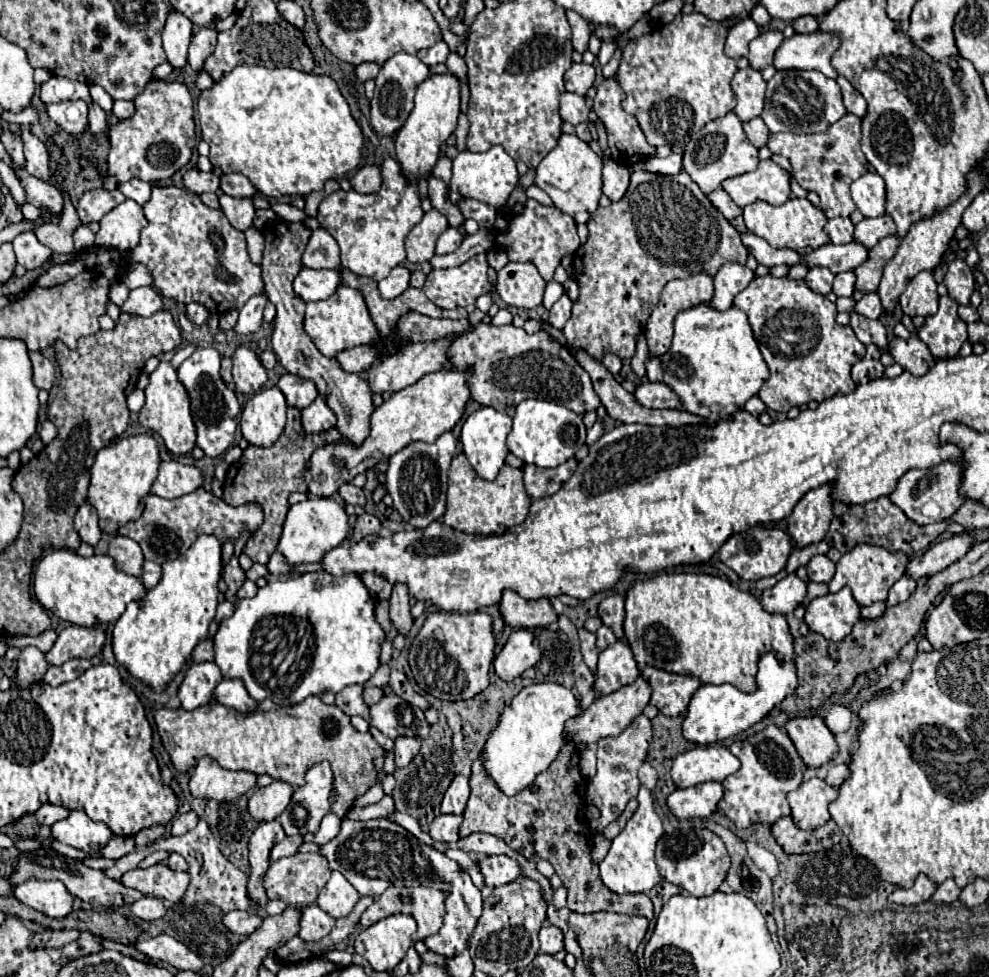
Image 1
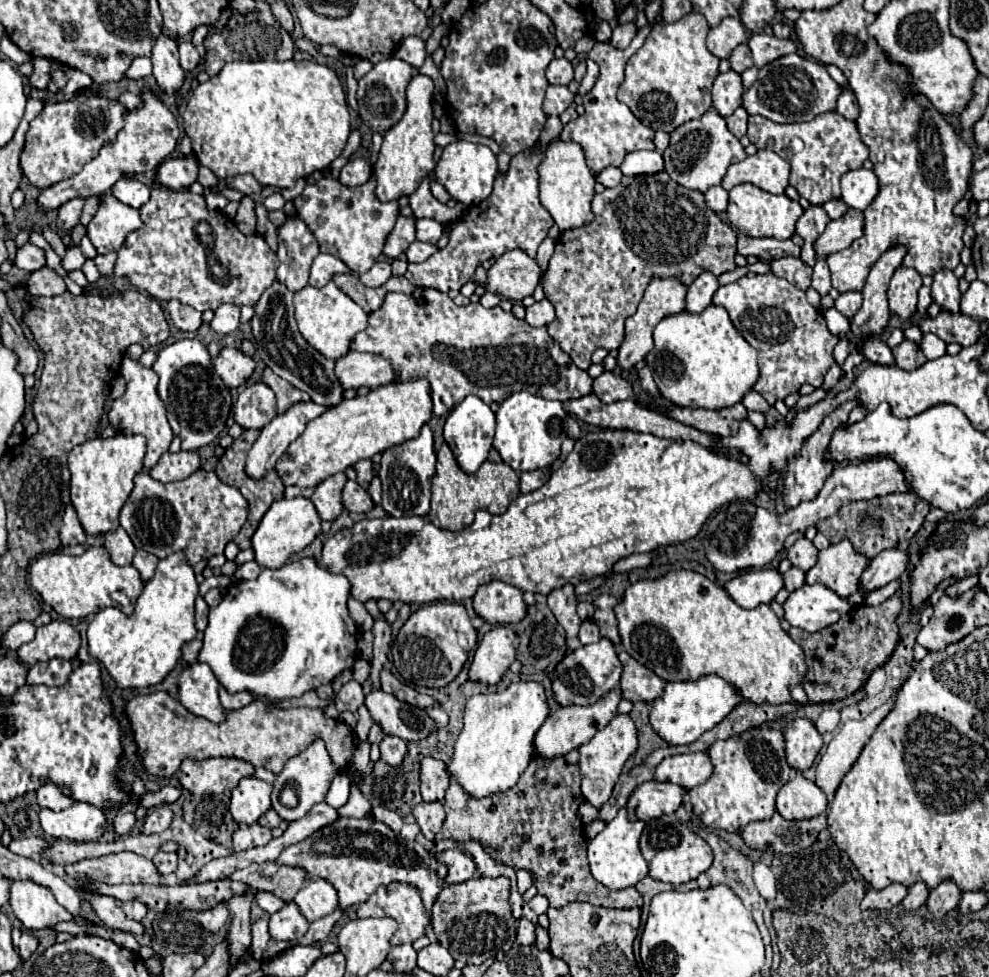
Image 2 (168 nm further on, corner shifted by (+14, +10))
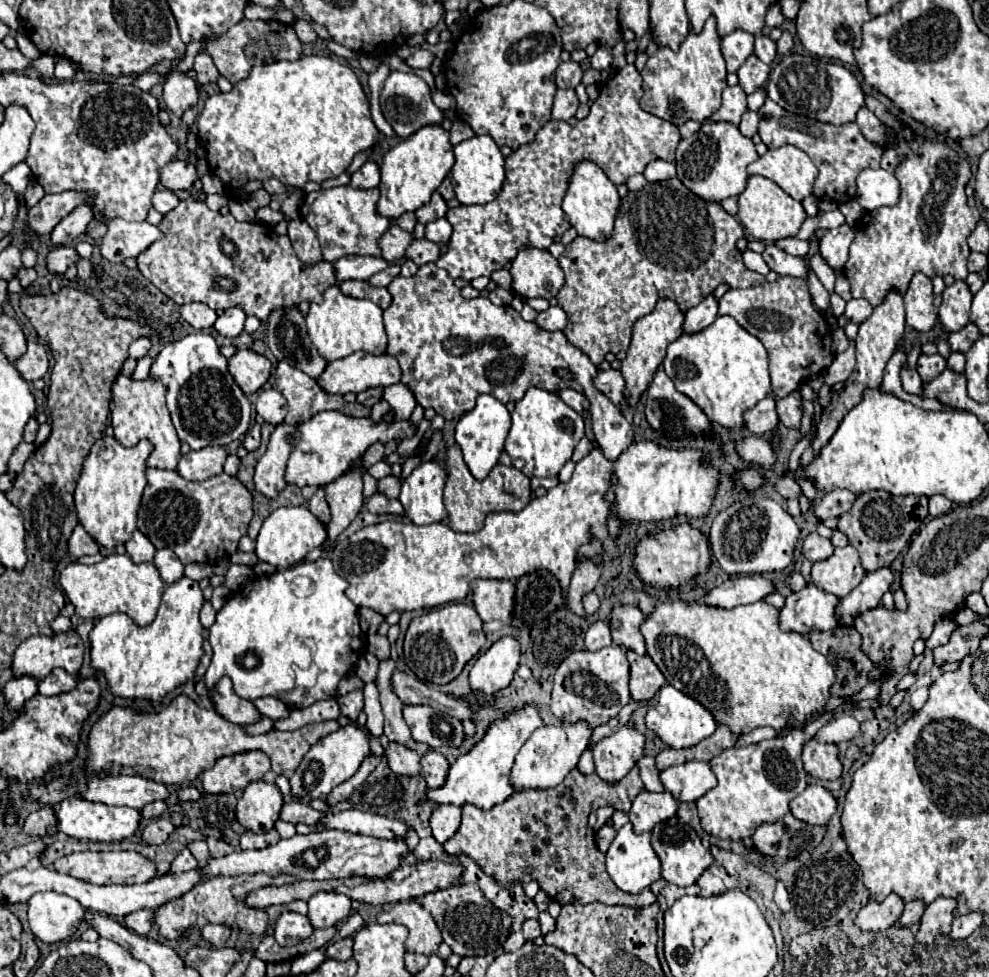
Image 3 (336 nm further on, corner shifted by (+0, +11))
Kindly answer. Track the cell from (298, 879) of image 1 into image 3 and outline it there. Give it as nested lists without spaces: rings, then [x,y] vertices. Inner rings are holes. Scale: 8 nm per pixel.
[[[240,874],[240,876],[228,876],[228,878],[212,878],[208,882],[196,884],[190,892],[182,894],[180,898],[174,898],[166,904],[162,904],[154,912],[154,924],[158,926],[160,936],[166,940],[180,938],[188,928],[202,928],[204,922],[208,924],[224,924],[230,928],[240,928],[246,934],[264,934],[268,928],[268,920],[250,920],[250,908],[244,904],[246,894],[264,888],[264,886],[284,886],[292,884],[294,878],[288,874],[280,874],[276,878],[266,874]]]

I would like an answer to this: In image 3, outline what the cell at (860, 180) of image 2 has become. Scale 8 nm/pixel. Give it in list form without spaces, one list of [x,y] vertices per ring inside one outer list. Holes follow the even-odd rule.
[[[882,168],[862,170],[860,176],[856,178],[856,186],[858,186],[856,202],[864,210],[894,206],[900,196],[900,186],[898,186],[896,176],[892,172],[882,170]]]

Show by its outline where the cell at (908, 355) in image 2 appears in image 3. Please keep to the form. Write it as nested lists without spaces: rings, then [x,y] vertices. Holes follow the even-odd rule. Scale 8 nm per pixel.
[[[920,354],[918,358],[918,374],[922,376],[922,382],[932,382],[940,372],[946,370],[946,360],[940,354]]]

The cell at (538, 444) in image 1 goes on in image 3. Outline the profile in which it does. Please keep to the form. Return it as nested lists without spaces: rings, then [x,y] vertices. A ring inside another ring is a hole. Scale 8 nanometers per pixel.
[[[530,388],[522,400],[516,402],[512,412],[512,428],[506,438],[506,452],[512,458],[512,466],[524,472],[528,478],[558,476],[560,468],[570,460],[574,446],[584,436],[584,420],[578,412],[566,406],[558,394],[540,388]]]

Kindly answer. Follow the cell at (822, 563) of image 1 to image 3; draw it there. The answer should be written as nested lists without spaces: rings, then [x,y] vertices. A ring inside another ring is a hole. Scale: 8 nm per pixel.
[[[814,532],[804,540],[802,552],[810,562],[820,562],[820,560],[826,560],[826,558],[832,556],[834,546],[832,546],[832,542],[828,538],[822,538],[820,534]]]

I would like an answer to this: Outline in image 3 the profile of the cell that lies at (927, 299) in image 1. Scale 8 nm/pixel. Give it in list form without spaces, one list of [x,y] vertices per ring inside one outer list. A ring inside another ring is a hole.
[[[916,272],[910,280],[908,292],[904,294],[904,308],[906,308],[906,324],[914,330],[928,332],[938,322],[938,312],[932,304],[934,292],[932,292],[932,280]]]

